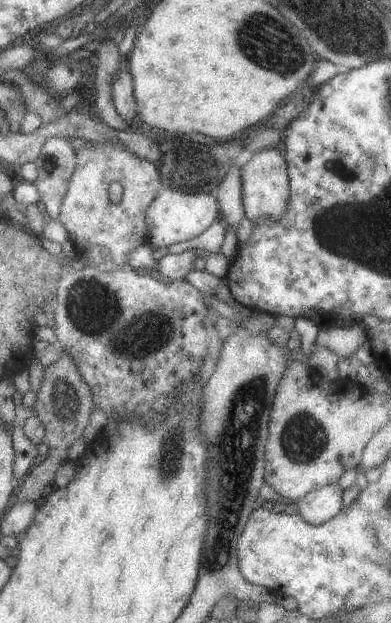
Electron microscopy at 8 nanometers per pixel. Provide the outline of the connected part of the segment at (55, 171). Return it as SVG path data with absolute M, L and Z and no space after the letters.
M62 136L51 137L33 161L37 168L37 180L31 182L43 205L43 213L51 220L58 215L58 208L68 182L76 167L75 150Z

